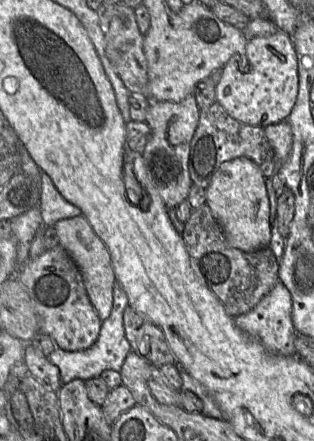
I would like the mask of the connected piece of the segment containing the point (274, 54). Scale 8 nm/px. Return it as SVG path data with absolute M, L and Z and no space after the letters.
M282 30L265 37L248 39L244 55L249 71L241 73L236 64L241 54L234 54L224 65L215 87L216 102L233 119L250 126L265 128L287 120L298 94L298 63L291 36Z

